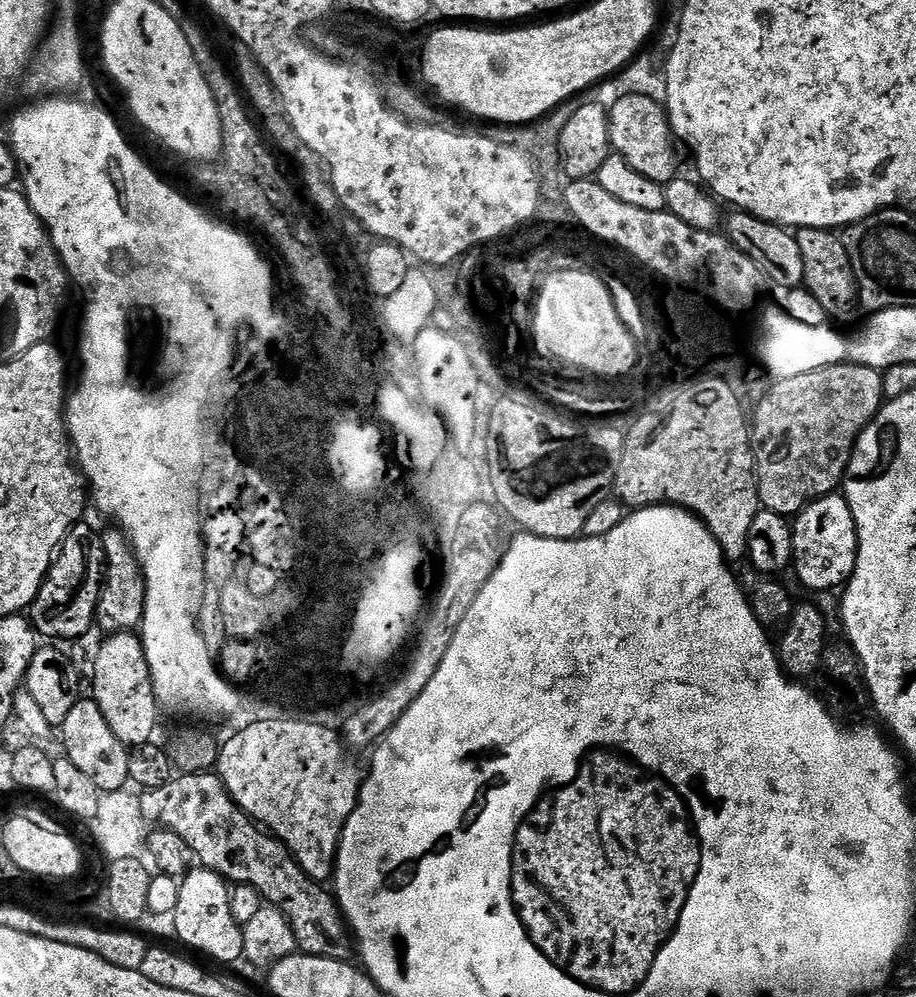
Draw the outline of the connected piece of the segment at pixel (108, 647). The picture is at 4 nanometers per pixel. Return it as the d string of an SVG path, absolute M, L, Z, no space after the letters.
M135 631L114 632L107 637L108 641L96 652L96 665L92 668L92 692L96 705L102 710L106 722L110 722L110 730L125 746L135 746L151 741L156 735L156 689L152 671L144 653L144 641Z

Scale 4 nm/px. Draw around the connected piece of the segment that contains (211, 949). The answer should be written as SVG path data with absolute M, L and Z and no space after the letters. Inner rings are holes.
M193 866L180 880L178 890L178 906L170 917L170 923L176 927L176 936L184 944L189 944L196 952L205 952L212 960L220 964L232 964L235 960L243 961L243 934L244 930L239 921L236 920L231 910L231 898L229 881L218 875L214 870L203 866Z

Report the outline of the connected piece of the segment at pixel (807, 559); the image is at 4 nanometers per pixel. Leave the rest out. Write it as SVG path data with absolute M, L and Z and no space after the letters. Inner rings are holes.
M843 494L823 496L808 504L800 512L797 512L791 521L793 536L793 554L791 567L796 567L796 576L812 592L828 592L831 588L843 589L856 569L858 558L858 530L854 522L854 514L850 510L848 497Z

